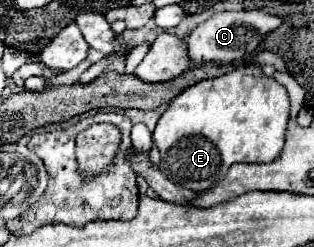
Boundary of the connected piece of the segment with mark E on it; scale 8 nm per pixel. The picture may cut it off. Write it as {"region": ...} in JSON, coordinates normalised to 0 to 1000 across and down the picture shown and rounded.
{"region":[[[812,263],[748,279],[685,320],[653,320],[615,352],[596,352],[532,425],[519,466],[500,490],[487,530],[487,571],[513,619],[506,684],[551,725],[551,741],[576,741],[576,757],[602,757],[608,773],[646,781],[691,749],[729,692],[742,660],[863,660],[901,611],[908,530],[920,498],[920,385],[895,336],[863,312],[844,312],[838,287]]]}

